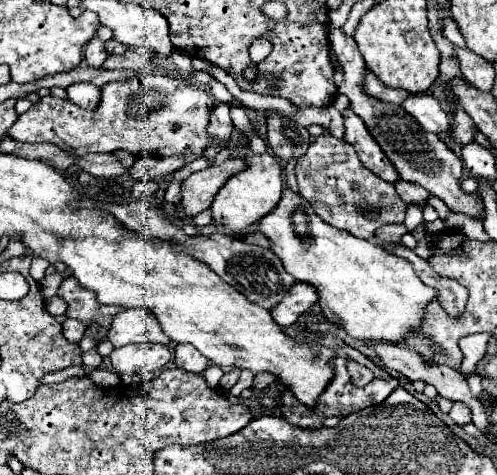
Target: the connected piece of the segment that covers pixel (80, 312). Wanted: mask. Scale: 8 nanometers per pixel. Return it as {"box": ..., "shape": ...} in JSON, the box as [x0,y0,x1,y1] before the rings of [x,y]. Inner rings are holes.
{"box":[58,276,124,342],"shape":[[[72,276],[64,278],[64,282],[62,282],[60,290],[58,290],[58,296],[68,302],[66,316],[78,318],[84,324],[98,322],[102,326],[100,332],[96,334],[98,342],[106,338],[106,326],[110,326],[110,318],[114,314],[118,314],[118,310],[124,310],[120,306],[102,306],[102,304],[98,304],[96,294],[82,288],[82,286],[78,286],[78,282],[74,282]]]}

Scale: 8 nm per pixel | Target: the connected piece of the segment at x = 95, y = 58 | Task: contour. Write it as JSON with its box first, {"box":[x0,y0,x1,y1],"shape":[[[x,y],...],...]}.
{"box":[84,36,108,68],"shape":[[[94,36],[94,38],[88,42],[88,46],[86,46],[86,50],[84,50],[84,56],[86,56],[86,60],[88,60],[90,66],[100,68],[102,62],[106,60],[106,56],[108,56],[108,52],[106,52],[106,48],[104,48],[104,40],[100,40],[98,36]]]}

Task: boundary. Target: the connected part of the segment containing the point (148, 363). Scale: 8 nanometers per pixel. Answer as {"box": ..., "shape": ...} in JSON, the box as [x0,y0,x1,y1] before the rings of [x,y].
{"box":[110,344,172,374],"shape":[[[130,344],[110,354],[112,366],[120,374],[154,372],[172,360],[168,344]]]}

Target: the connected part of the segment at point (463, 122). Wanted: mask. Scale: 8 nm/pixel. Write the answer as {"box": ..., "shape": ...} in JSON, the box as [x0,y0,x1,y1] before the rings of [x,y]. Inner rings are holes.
{"box":[452,102,474,144],"shape":[[[456,102],[456,114],[454,114],[454,122],[452,122],[452,138],[458,144],[468,144],[474,142],[474,122],[470,122],[470,118],[466,118],[466,112],[462,110],[462,106],[458,106]]]}

